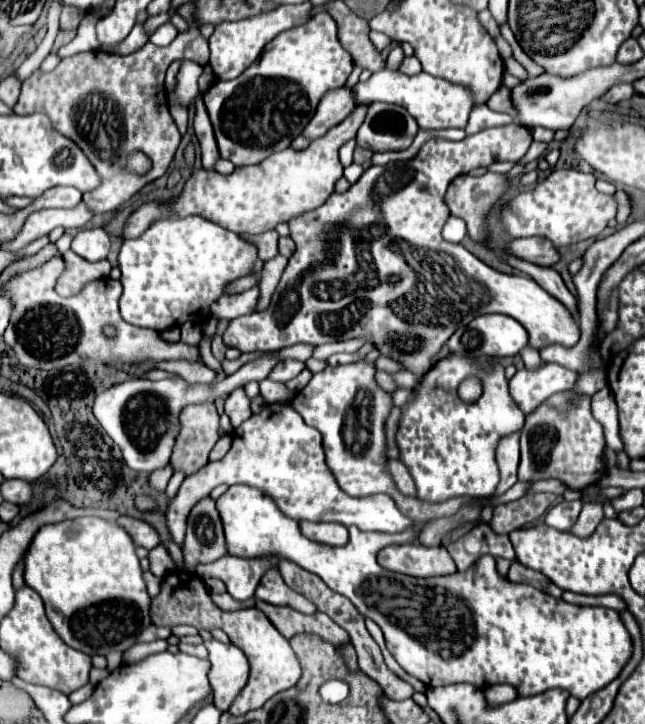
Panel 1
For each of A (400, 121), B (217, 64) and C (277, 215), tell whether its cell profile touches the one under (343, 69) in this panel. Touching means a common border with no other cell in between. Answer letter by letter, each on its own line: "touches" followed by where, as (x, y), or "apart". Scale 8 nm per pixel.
A: apart
B: touches (262, 50)
C: touches (263, 159)

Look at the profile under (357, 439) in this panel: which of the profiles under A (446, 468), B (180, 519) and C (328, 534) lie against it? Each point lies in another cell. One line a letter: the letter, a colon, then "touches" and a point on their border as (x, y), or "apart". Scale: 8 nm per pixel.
A: touches (446, 499)
B: touches (333, 474)
C: apart

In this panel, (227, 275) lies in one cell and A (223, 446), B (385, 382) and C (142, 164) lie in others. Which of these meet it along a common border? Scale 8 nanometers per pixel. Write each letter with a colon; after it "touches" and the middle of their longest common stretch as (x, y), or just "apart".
A: apart
B: apart
C: apart

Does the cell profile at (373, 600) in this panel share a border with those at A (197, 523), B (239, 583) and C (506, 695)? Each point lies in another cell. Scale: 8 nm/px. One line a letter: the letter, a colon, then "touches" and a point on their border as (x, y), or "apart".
A: touches (222, 526)
B: touches (254, 557)
C: touches (503, 683)

